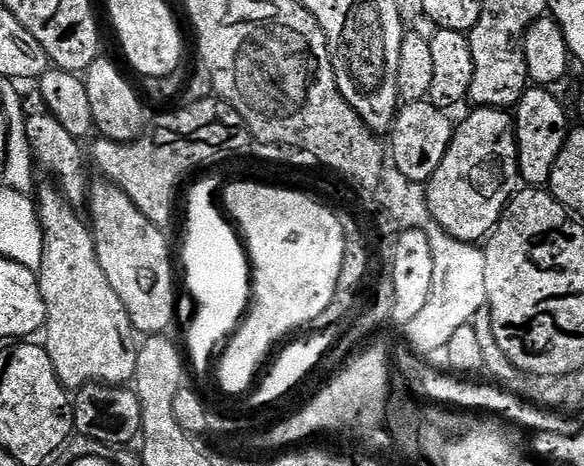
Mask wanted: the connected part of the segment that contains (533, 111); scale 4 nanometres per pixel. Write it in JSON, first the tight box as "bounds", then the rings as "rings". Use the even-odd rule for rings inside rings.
{"bounds":[516,87,568,187],"rings":[[[546,87],[527,88],[516,106],[516,132],[518,134],[518,176],[526,187],[546,187],[552,175],[553,164],[564,147],[568,126],[562,105]]]}

